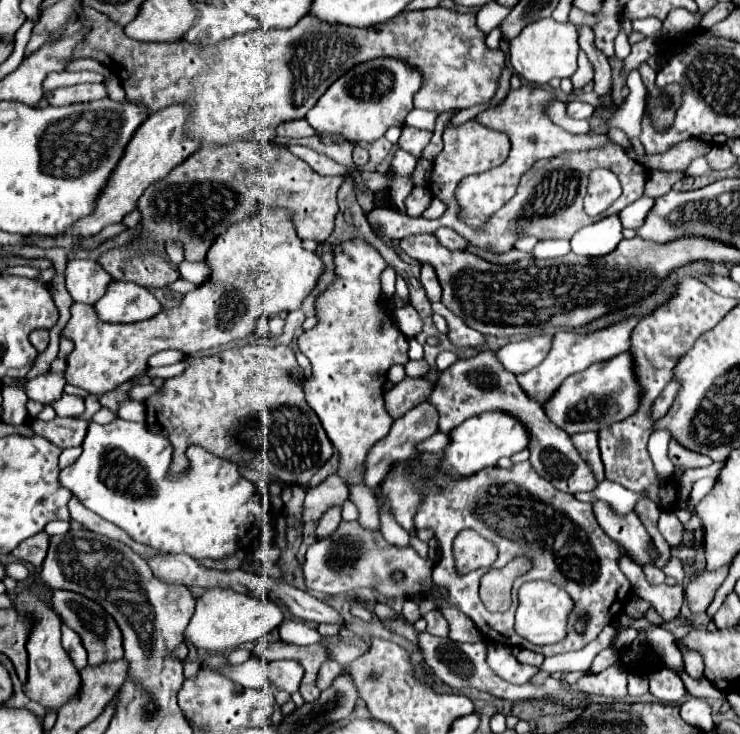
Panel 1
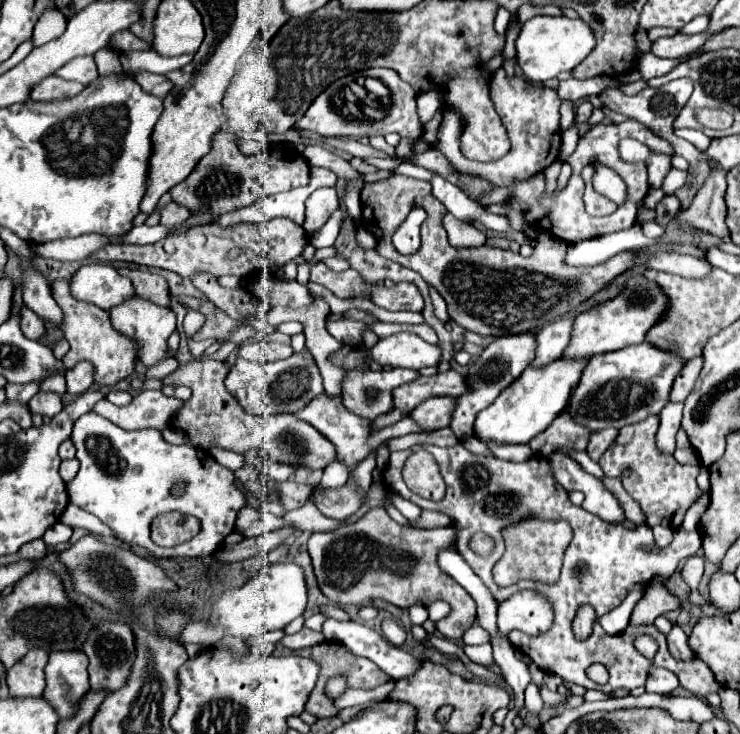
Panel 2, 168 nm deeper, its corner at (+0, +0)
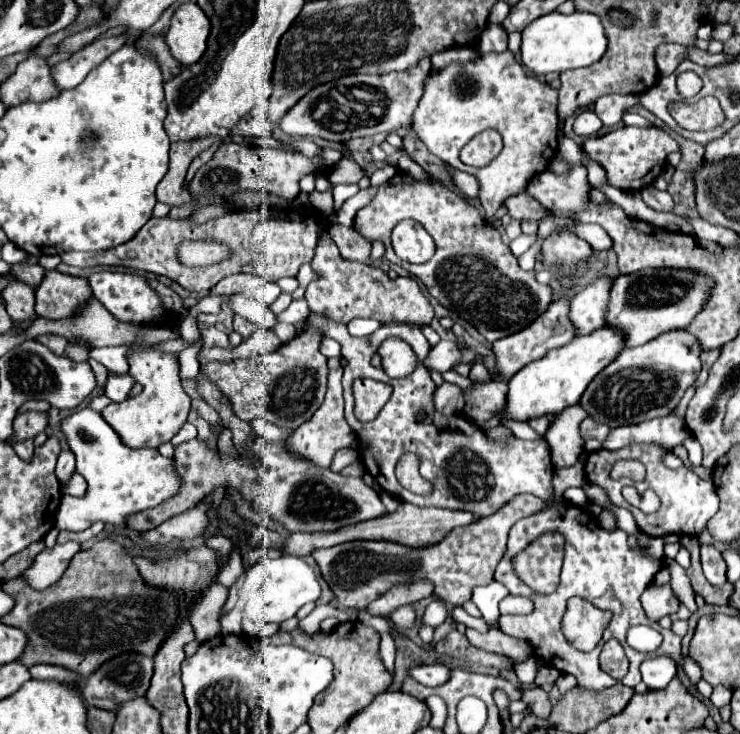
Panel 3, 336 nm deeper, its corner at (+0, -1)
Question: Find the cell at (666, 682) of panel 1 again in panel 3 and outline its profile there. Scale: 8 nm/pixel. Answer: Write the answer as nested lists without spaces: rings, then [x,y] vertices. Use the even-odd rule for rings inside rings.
[[[655,657],[655,659],[647,659],[641,665],[641,675],[643,675],[643,683],[649,689],[663,689],[677,675],[677,667],[675,663],[669,661],[669,657]]]

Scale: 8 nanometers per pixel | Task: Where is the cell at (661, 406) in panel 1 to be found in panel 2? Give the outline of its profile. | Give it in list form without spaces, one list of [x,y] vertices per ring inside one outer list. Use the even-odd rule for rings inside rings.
[[[697,356],[695,360],[687,362],[687,366],[675,378],[675,384],[673,384],[671,396],[669,396],[671,402],[685,402],[685,398],[691,392],[691,388],[695,386],[695,380],[697,380],[701,368],[703,368],[703,356]]]

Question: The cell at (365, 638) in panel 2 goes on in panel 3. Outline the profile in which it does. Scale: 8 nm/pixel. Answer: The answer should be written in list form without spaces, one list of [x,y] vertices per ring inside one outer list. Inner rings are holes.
[[[431,663],[431,665],[415,665],[409,667],[409,675],[427,685],[427,687],[435,687],[435,685],[443,685],[443,681],[447,681],[449,677],[449,667],[441,665],[441,663]]]

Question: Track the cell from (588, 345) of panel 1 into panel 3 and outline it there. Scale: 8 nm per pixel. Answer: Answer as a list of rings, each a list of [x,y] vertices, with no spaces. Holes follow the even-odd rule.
[[[641,269],[637,273],[619,275],[609,291],[605,325],[619,329],[623,335],[623,347],[643,345],[661,333],[685,329],[693,321],[695,313],[703,309],[703,301],[707,301],[707,289],[711,289],[711,281],[707,281],[707,277],[699,277],[699,273]]]

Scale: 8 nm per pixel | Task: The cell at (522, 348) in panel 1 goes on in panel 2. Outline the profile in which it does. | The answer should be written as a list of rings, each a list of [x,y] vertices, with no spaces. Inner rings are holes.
[[[565,316],[565,318],[559,318],[557,322],[547,324],[543,330],[539,330],[537,354],[531,366],[543,366],[557,360],[571,340],[571,328],[573,328],[573,318]]]

